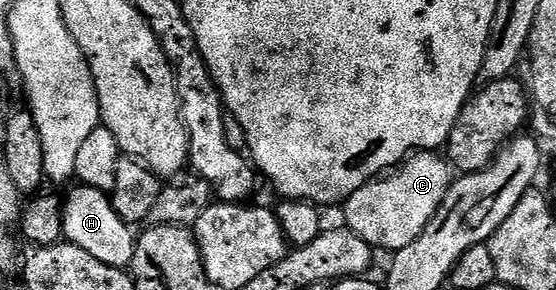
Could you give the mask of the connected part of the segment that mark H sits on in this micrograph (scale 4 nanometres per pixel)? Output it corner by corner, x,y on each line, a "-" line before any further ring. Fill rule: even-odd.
79,184
66,196
63,209
64,239
92,254
99,262
105,262
111,268
130,267
136,241
132,232
132,227
117,215
108,193

